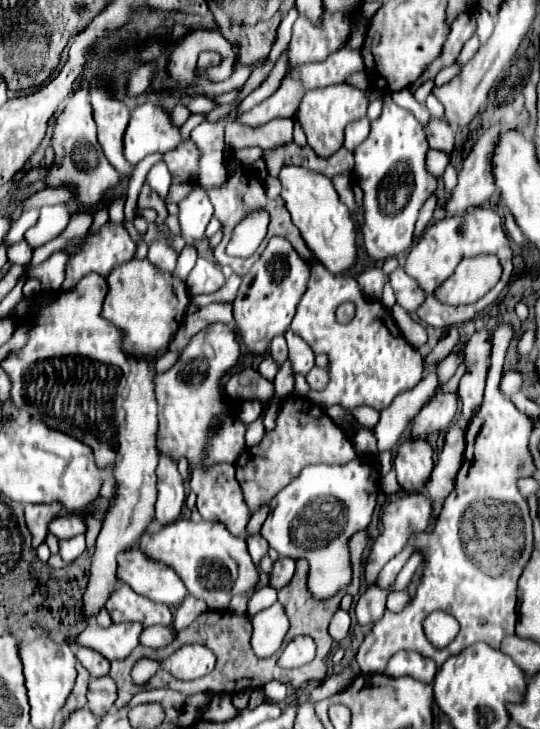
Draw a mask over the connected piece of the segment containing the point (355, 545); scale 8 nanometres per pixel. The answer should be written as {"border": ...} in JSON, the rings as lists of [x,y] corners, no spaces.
{"border":[[[367,531],[355,533],[349,543],[351,543],[351,555],[353,555],[353,583],[349,585],[349,593],[351,593],[351,587],[359,587],[359,581],[361,581],[363,555],[365,555],[365,549],[369,547],[369,533]]]}

